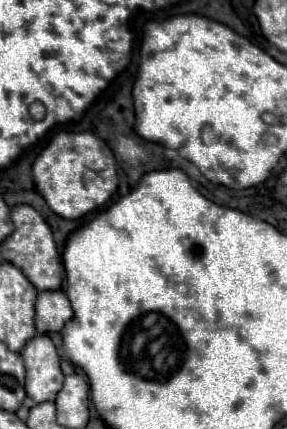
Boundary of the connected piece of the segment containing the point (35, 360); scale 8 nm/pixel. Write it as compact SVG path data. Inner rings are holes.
M34 335L22 349L26 365L26 393L36 403L54 401L62 389L64 375L60 371L60 357L48 335Z

